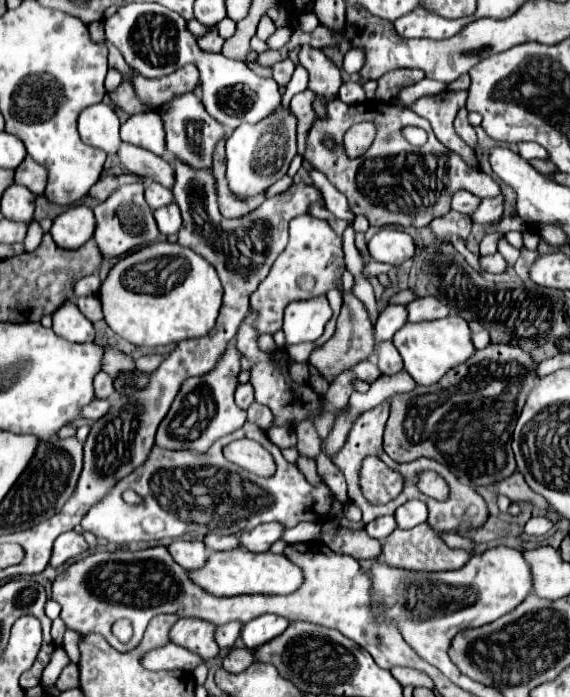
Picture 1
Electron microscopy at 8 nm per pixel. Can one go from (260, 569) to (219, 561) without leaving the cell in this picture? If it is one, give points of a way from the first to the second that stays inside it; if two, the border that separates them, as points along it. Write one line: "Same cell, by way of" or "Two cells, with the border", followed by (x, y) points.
Same cell, by way of (238, 575)

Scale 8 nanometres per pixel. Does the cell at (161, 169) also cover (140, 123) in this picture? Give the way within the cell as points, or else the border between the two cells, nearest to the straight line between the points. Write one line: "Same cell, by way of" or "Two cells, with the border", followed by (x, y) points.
Two cells, with the border (123, 142), (134, 146), (141, 146), (144, 150), (149, 150), (158, 156), (167, 156)

